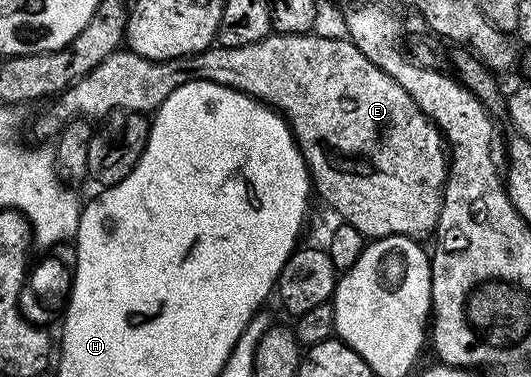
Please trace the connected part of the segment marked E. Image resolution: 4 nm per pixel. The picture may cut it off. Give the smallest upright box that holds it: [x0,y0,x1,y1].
[41,31,449,239]

